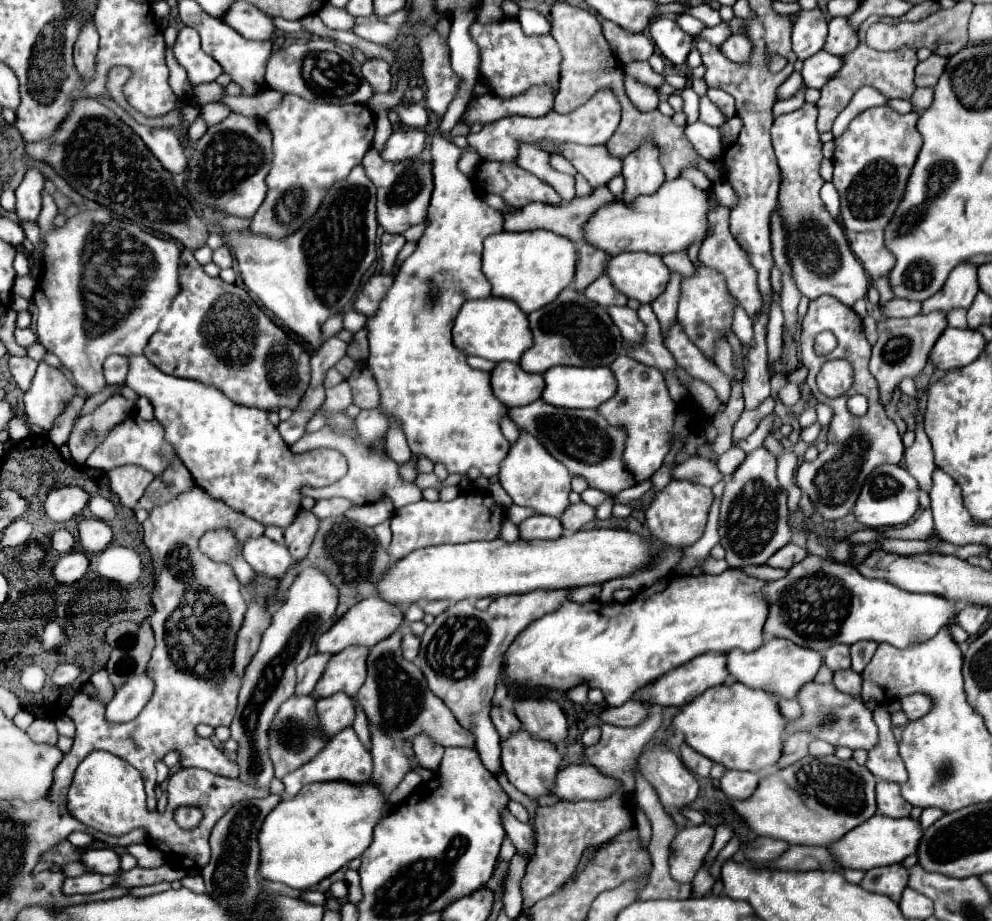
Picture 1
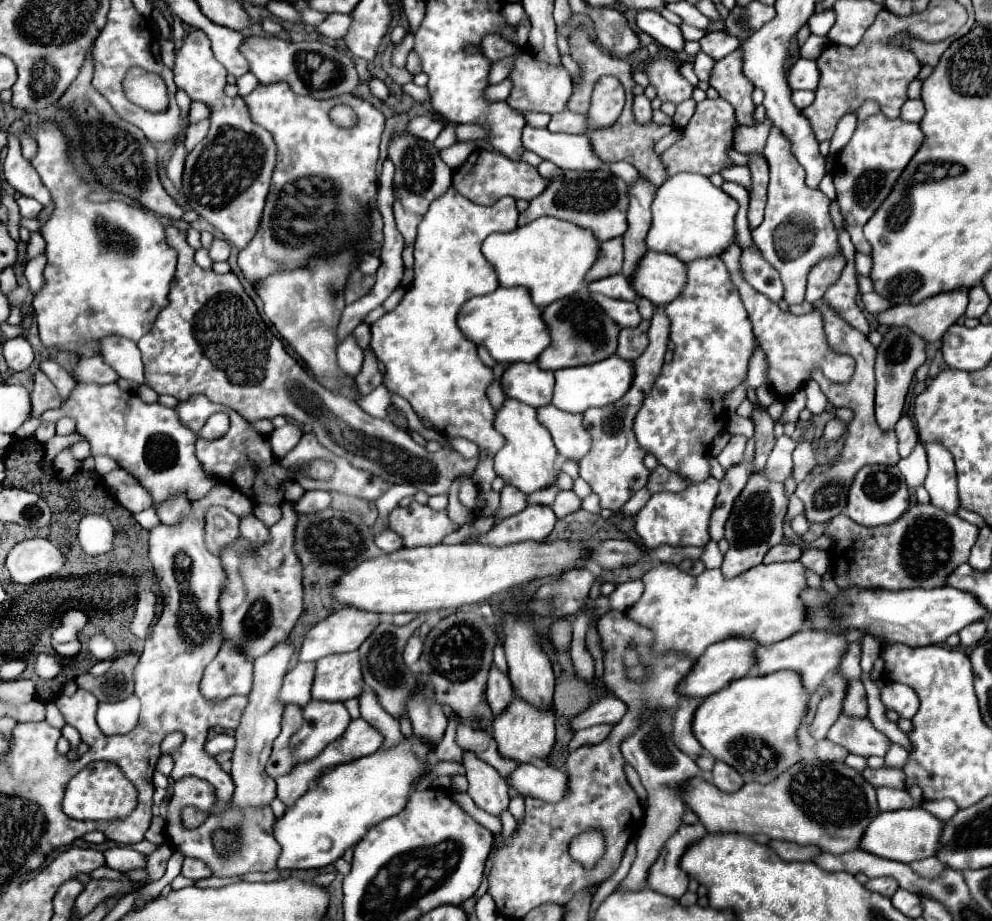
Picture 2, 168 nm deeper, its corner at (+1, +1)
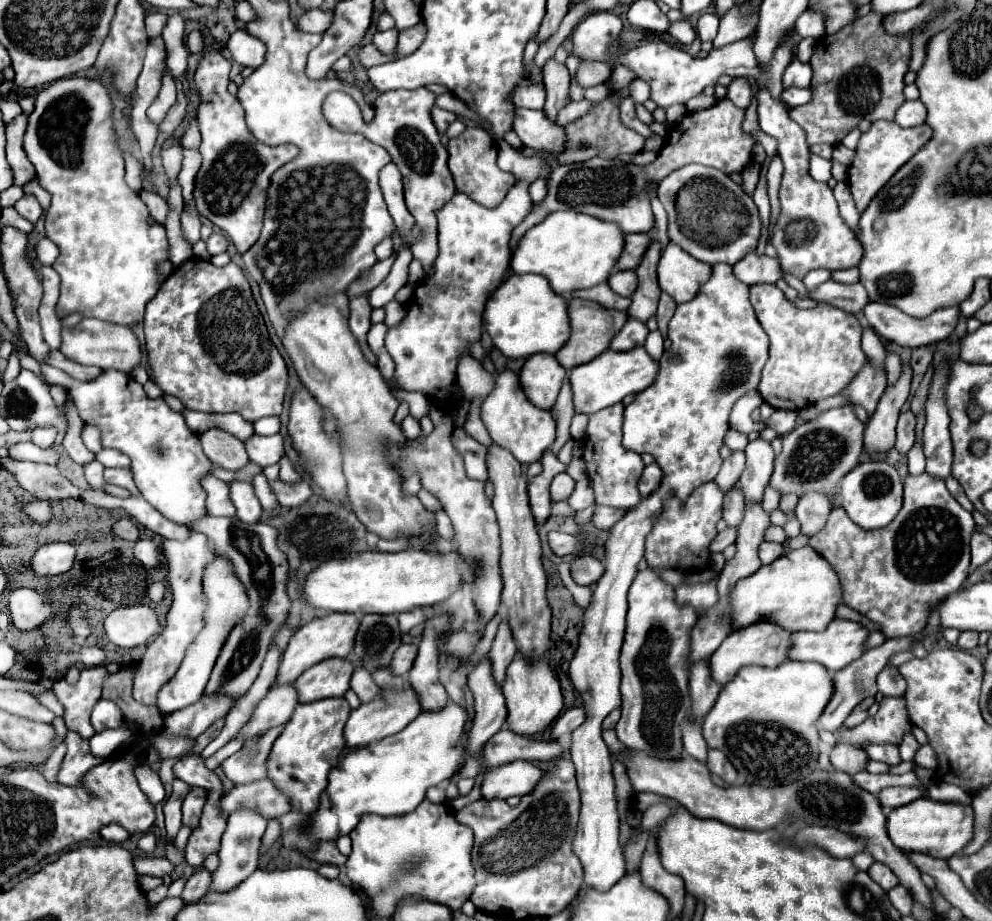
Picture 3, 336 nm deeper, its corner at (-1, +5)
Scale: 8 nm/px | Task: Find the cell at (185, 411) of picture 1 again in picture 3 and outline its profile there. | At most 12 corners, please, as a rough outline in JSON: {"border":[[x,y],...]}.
{"border":[[83,319],[59,351],[81,365],[131,373],[141,343],[129,327]]}

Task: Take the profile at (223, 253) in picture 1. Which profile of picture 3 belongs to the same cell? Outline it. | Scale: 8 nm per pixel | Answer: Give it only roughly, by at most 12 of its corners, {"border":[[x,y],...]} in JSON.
{"border":[[219,233],[207,239],[211,255],[227,251],[227,239]]}

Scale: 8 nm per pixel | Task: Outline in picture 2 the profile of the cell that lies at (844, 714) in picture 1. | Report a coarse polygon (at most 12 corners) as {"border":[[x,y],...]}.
{"border":[[845,713],[829,741],[861,757],[885,757],[891,741],[865,719]]}

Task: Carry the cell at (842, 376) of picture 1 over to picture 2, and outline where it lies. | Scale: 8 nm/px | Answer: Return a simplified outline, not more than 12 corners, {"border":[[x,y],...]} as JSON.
{"border":[[721,255],[767,359],[771,393],[787,403],[819,369],[847,383],[855,359],[835,353],[813,309],[795,317]]}

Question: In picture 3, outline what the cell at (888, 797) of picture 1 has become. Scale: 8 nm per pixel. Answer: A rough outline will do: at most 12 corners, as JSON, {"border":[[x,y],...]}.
{"border":[[887,787],[877,797],[883,811],[927,795],[919,787]]}

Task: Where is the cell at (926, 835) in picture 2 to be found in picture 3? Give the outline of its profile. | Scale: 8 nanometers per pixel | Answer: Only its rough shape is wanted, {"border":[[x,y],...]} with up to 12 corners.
{"border":[[915,799],[887,815],[905,853],[949,859],[973,837],[973,809]]}

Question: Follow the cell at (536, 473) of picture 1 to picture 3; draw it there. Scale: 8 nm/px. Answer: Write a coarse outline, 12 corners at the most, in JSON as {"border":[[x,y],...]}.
{"border":[[517,373],[497,375],[481,419],[521,465],[555,441],[551,411],[529,403]]}

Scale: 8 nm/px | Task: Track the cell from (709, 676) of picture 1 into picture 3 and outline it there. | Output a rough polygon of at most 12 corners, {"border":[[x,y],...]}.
{"border":[[769,621],[733,631],[709,657],[727,685],[741,667],[787,661],[789,631]]}

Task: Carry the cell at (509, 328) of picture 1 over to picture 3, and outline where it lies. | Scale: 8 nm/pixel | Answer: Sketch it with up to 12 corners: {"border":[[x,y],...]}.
{"border":[[511,275],[483,325],[505,357],[555,355],[567,299],[543,275]]}

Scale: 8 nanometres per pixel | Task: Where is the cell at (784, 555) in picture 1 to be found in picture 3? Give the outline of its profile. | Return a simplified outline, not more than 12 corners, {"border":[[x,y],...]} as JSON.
{"border":[[769,543],[759,547],[763,565],[779,559],[785,553],[781,543]]}

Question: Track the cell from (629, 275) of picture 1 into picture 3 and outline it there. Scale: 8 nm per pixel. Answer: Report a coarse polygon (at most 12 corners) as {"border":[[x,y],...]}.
{"border":[[669,243],[657,265],[661,291],[691,301],[711,265]]}

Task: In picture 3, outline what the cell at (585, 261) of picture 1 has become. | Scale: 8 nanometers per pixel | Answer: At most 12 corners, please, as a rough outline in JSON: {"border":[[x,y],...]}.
{"border":[[647,233],[625,235],[617,271],[635,269],[647,249]]}

